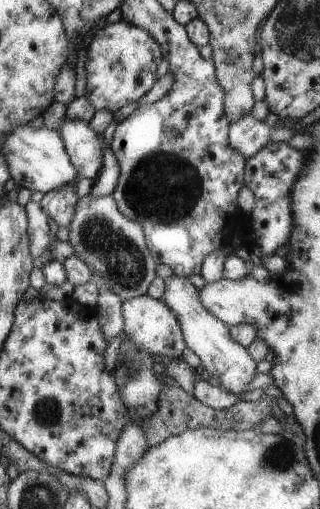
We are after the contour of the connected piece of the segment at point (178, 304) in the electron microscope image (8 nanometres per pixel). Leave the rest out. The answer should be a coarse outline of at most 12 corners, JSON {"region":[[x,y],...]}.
{"region":[[188,277],[165,278],[190,359],[220,388],[250,390],[257,374],[228,325],[202,306]]}

